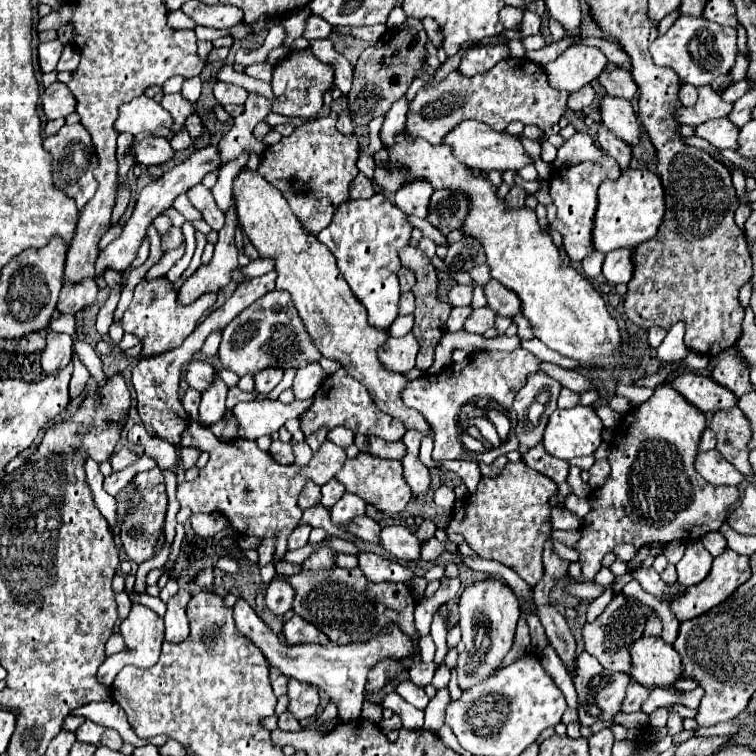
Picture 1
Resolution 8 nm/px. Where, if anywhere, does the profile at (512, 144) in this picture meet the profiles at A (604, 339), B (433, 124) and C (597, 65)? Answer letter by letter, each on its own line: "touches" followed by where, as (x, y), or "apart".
A: touches (459, 160)
B: touches (475, 120)
C: apart

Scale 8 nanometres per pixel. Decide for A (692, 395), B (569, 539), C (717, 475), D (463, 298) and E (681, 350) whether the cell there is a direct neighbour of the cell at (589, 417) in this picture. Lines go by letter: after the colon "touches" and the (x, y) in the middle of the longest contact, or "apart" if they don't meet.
A: apart
B: apart
C: apart
D: apart
E: apart

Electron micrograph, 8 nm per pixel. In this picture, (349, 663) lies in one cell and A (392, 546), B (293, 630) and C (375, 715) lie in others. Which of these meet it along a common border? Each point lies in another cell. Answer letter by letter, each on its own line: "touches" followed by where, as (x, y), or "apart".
A: apart
B: touches (303, 643)
C: touches (361, 709)

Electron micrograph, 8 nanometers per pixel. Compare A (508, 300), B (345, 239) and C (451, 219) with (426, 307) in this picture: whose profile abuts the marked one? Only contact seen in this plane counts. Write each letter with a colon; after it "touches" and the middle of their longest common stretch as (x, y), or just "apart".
A: apart
B: touches (399, 255)
C: apart

